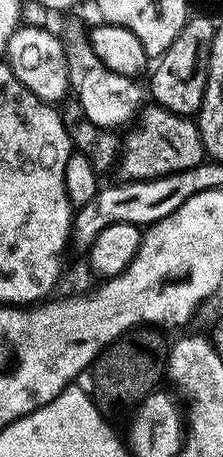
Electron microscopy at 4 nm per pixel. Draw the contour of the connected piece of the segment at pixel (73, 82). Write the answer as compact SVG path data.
M70 25L65 32L62 32L62 39L68 67L68 86L75 103L82 106L86 118L90 118L90 122L98 126L113 130L119 129L119 124L127 125L145 103L145 89L143 92L133 77L114 74L114 70L110 70L102 63L98 54L94 54L89 33L86 28L84 32L82 25Z

